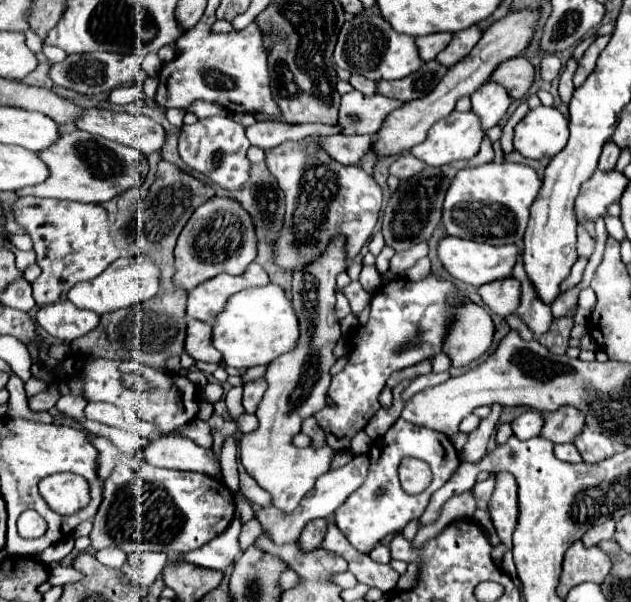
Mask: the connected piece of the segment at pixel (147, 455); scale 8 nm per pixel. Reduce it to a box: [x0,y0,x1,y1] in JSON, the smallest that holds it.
[141,432,219,478]

